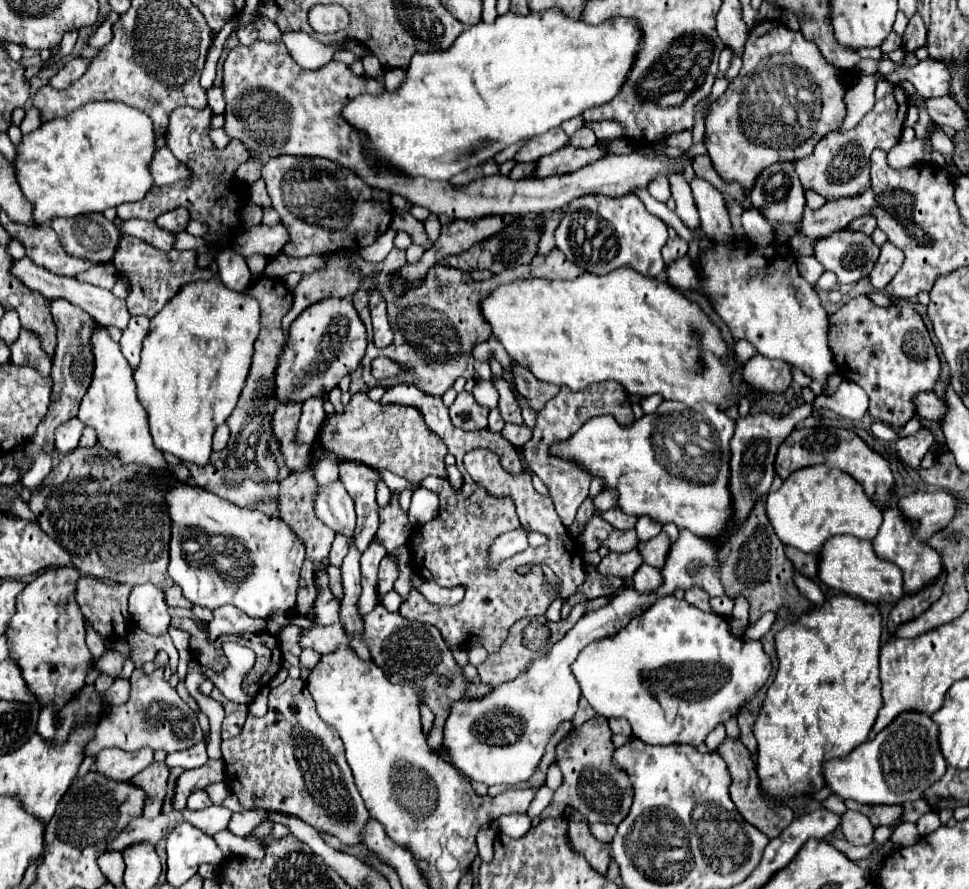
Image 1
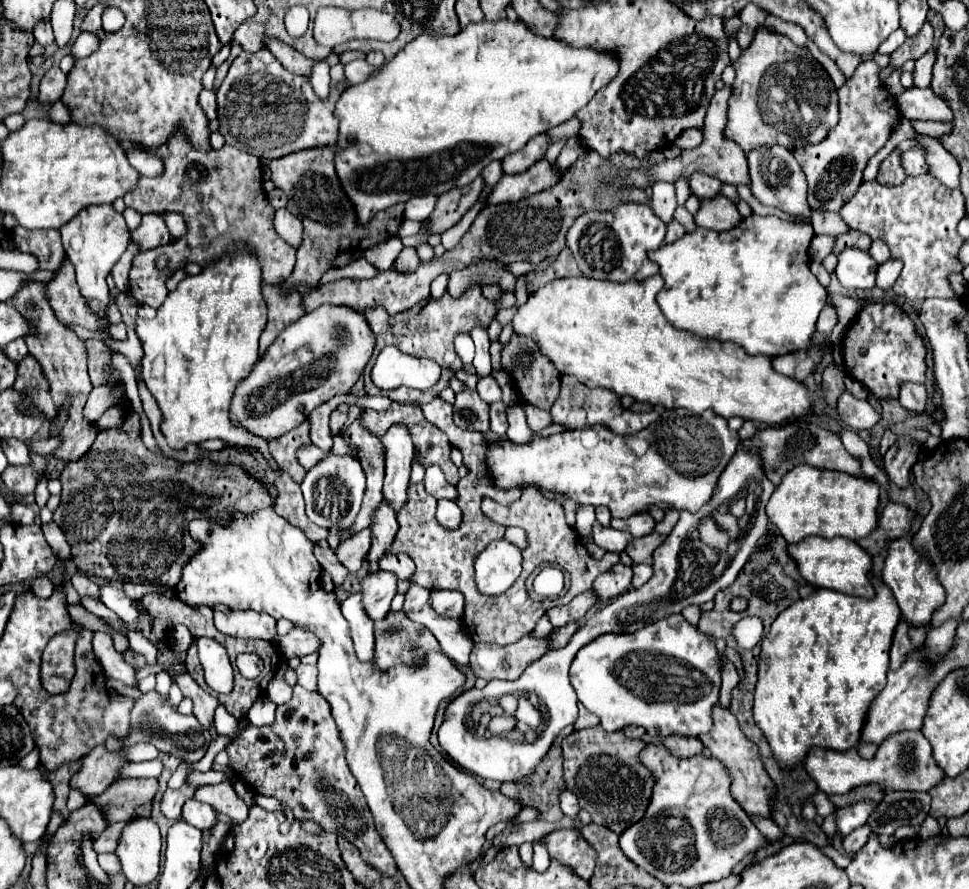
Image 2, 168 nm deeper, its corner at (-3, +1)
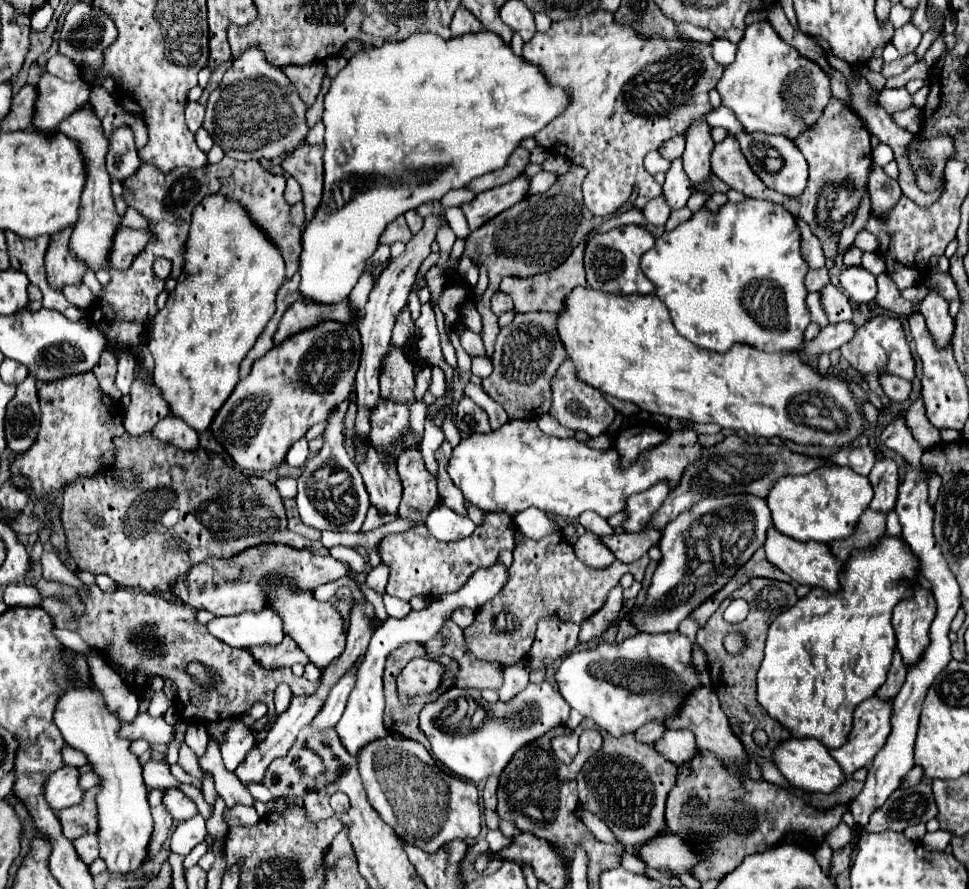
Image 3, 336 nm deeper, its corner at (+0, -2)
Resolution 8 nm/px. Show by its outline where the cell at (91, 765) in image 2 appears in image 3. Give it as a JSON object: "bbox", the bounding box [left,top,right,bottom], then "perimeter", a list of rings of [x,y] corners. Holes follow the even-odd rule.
{"bbox":[45,766,83,810],"perimeter":[[[73,766],[59,768],[45,784],[45,798],[53,810],[63,810],[83,800],[83,788],[79,784],[79,770]]]}

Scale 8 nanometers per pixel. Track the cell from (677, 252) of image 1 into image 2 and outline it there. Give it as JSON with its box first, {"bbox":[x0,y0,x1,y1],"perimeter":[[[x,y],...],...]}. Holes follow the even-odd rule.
{"bbox":[666,219,686,243],"perimeter":[[[674,219],[674,221],[670,221],[668,223],[668,231],[666,231],[666,243],[672,243],[674,239],[678,239],[678,237],[682,237],[686,233],[686,229]]]}

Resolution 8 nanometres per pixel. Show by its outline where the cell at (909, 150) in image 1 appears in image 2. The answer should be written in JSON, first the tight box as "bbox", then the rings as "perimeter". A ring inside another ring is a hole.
{"bbox":[876,149,906,185],"perimeter":[[[894,149],[894,151],[880,163],[876,181],[882,183],[882,185],[900,185],[904,179],[906,179],[906,173],[904,173],[904,169],[902,169],[902,165],[900,165],[900,151]]]}

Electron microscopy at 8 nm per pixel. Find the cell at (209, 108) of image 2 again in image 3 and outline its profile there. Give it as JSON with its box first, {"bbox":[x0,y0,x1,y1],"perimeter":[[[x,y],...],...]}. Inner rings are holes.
{"bbox":[185,102,205,132],"perimeter":[[[189,102],[185,108],[185,122],[191,128],[191,132],[197,132],[203,124],[205,118],[205,106],[201,106],[199,102]]]}

